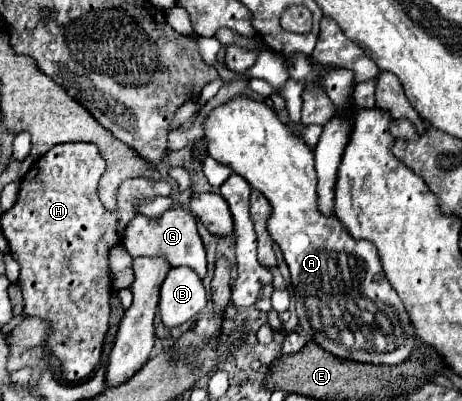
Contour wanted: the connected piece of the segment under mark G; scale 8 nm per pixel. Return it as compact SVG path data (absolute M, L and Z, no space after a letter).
M170 208L164 214L160 214L158 218L148 218L148 216L138 214L126 226L126 234L124 234L122 242L132 258L162 256L172 266L190 266L202 278L206 276L206 252L204 252L204 244L196 230L196 218L182 208Z

